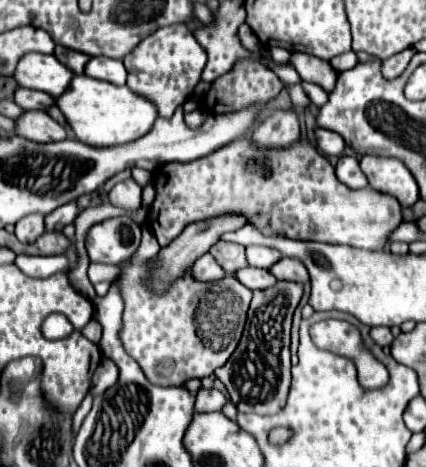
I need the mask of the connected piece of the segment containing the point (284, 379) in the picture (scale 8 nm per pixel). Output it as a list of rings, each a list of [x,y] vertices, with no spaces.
[[[278,281],[276,287],[266,291],[254,291],[242,339],[226,365],[214,371],[240,413],[274,415],[286,405],[290,389],[290,323],[300,297],[302,283],[290,281]]]

